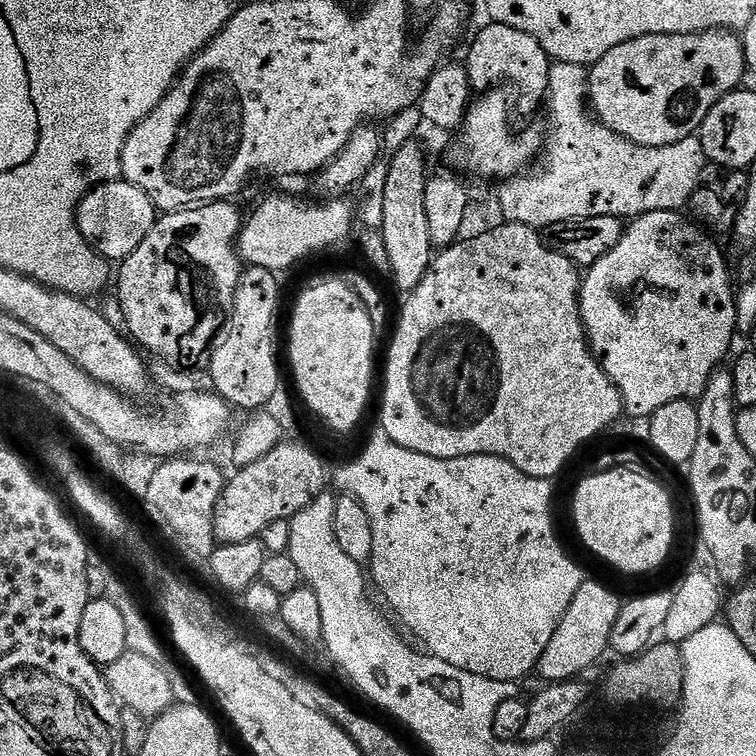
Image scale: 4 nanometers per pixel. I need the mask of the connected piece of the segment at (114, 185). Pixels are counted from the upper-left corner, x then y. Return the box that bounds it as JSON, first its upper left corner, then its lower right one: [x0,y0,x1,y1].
[76,178,158,262]

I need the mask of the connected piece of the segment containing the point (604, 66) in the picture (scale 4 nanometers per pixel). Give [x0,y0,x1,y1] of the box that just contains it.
[588,30,746,146]

